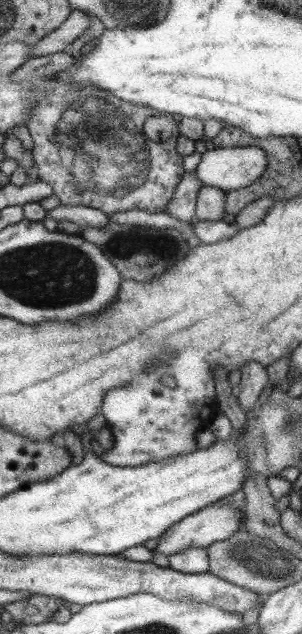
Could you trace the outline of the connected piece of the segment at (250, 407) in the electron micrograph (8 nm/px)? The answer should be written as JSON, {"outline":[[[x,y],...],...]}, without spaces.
{"outline":[[[247,362],[241,368],[241,372],[243,372],[243,380],[239,384],[240,394],[237,396],[237,403],[249,416],[249,413],[255,410],[255,404],[263,388],[268,386],[269,375],[267,375],[267,367],[261,366],[259,362]]]}

